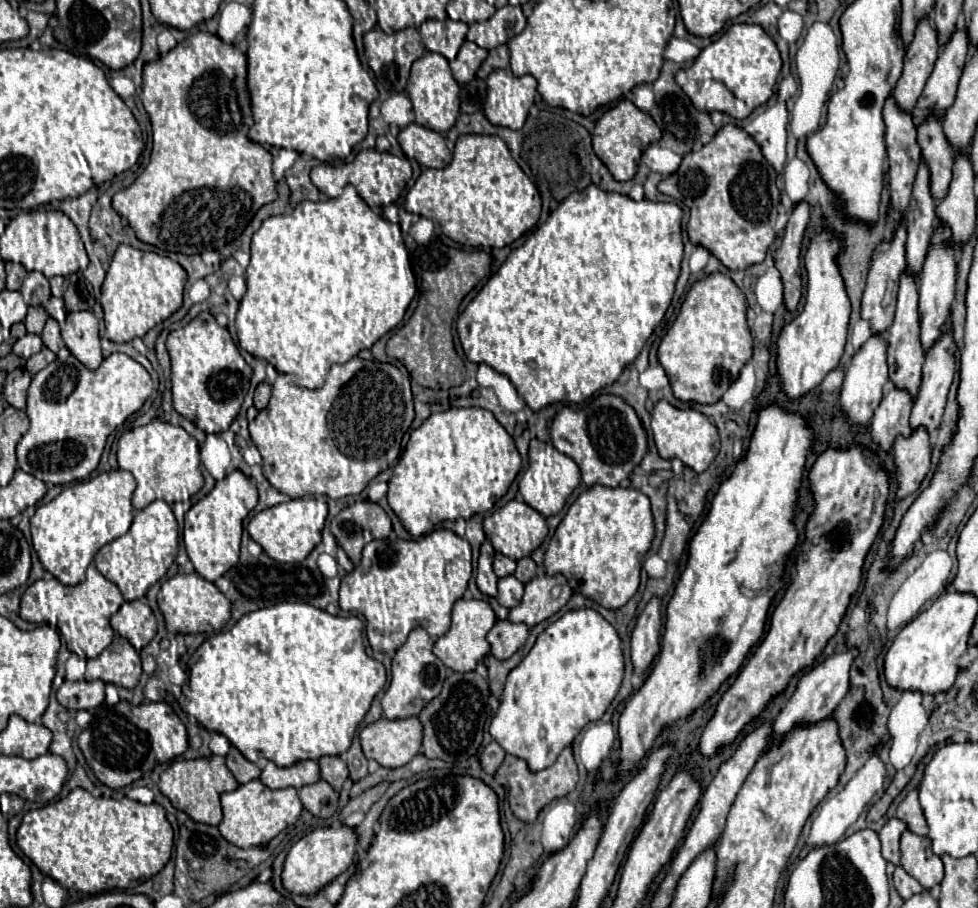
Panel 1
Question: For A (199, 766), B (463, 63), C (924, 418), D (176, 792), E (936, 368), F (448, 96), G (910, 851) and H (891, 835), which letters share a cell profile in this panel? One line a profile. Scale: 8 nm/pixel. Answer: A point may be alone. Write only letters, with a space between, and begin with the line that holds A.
A D
B
C E
F
G
H

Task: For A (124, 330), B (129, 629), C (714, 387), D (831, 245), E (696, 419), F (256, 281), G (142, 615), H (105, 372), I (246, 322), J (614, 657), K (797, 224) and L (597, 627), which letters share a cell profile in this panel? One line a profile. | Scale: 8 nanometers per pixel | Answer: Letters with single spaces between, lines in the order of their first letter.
A
B G
C
D
E
F I
H
J L
K

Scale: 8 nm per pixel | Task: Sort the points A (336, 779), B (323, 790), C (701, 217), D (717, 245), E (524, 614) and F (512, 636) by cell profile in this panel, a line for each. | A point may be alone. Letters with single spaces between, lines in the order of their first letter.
A
B
C D
E
F

